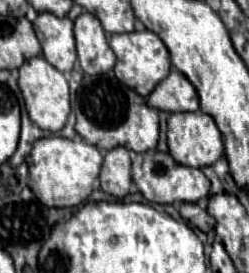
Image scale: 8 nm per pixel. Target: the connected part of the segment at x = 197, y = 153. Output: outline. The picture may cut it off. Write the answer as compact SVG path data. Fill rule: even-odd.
M172 113L166 135L168 153L180 165L206 167L222 157L222 135L206 113Z

